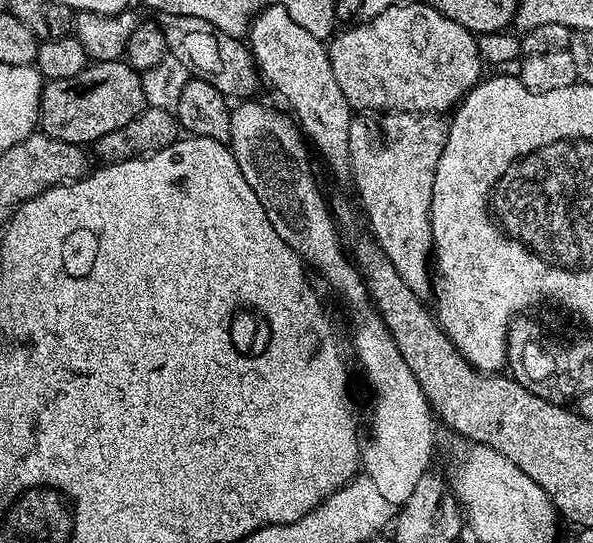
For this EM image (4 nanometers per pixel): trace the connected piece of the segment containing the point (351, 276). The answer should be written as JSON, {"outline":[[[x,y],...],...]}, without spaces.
{"outline":[[[253,98],[232,109],[231,134],[227,141],[233,149],[233,156],[239,162],[239,170],[243,170],[243,178],[255,190],[255,198],[263,202],[263,210],[267,210],[267,218],[275,226],[275,234],[283,238],[293,250],[301,255],[301,259],[314,273],[318,272],[339,295],[345,296],[345,300],[357,311],[357,325],[353,328],[353,352],[361,366],[362,372],[368,384],[374,389],[373,420],[371,422],[372,437],[369,446],[362,451],[362,465],[364,473],[375,482],[379,494],[388,500],[389,504],[400,506],[414,493],[423,474],[430,469],[433,458],[433,444],[435,442],[435,428],[433,420],[435,416],[429,405],[429,400],[423,394],[418,379],[411,372],[410,366],[404,361],[399,352],[399,346],[395,344],[395,338],[389,333],[389,327],[385,325],[381,317],[377,315],[372,303],[370,303],[369,289],[365,287],[365,280],[357,271],[350,253],[343,247],[343,236],[333,219],[330,201],[325,200],[321,193],[321,184],[313,173],[313,164],[309,161],[310,145],[303,135],[300,127],[295,123],[292,115],[284,116],[265,104],[256,104]]]}

